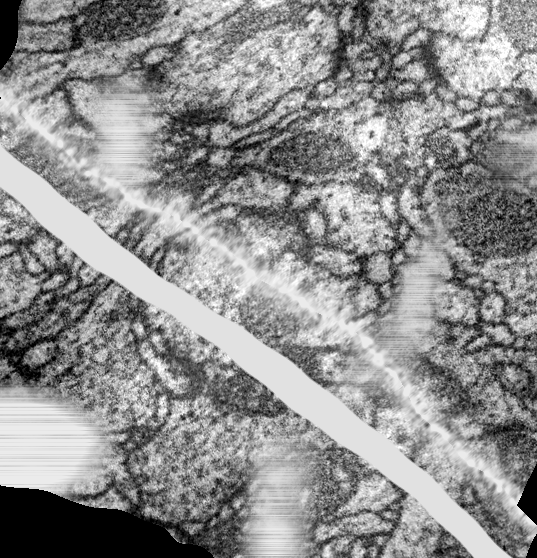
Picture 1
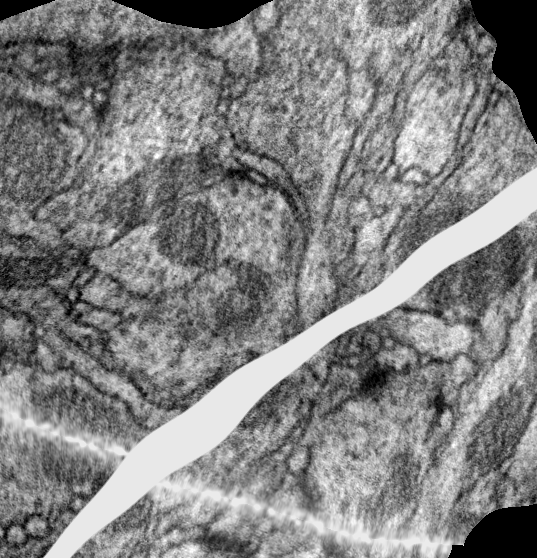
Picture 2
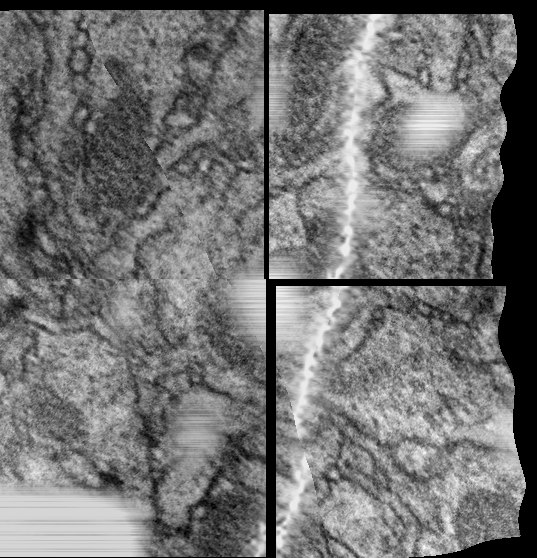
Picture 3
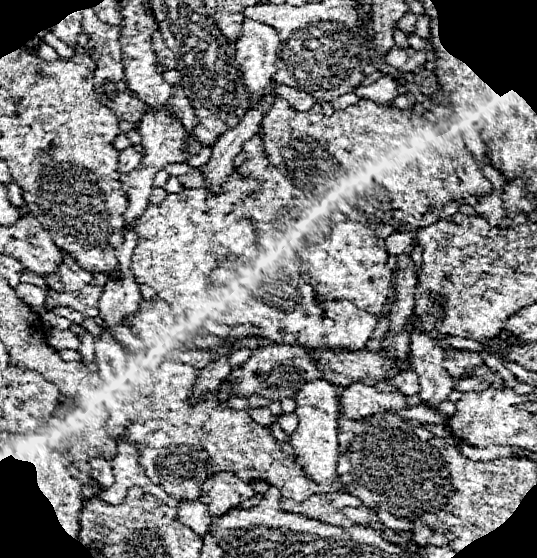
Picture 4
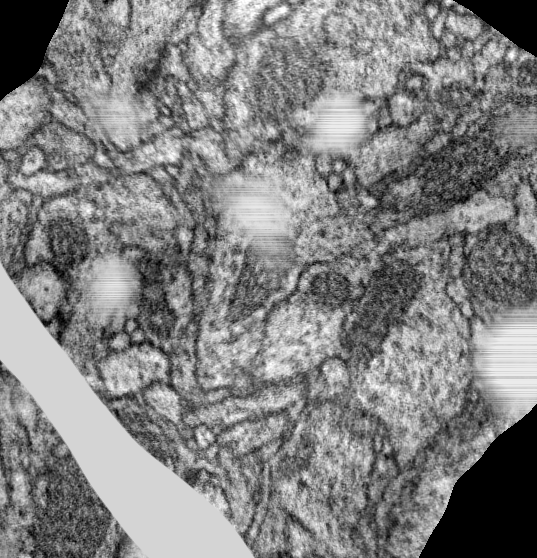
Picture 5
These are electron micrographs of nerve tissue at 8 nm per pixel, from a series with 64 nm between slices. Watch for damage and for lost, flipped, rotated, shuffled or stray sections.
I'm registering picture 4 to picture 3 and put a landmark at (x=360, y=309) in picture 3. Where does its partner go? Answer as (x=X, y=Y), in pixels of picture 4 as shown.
(x=398, y=246)

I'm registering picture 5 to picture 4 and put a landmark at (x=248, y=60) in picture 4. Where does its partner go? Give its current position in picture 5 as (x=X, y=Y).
(x=478, y=203)

